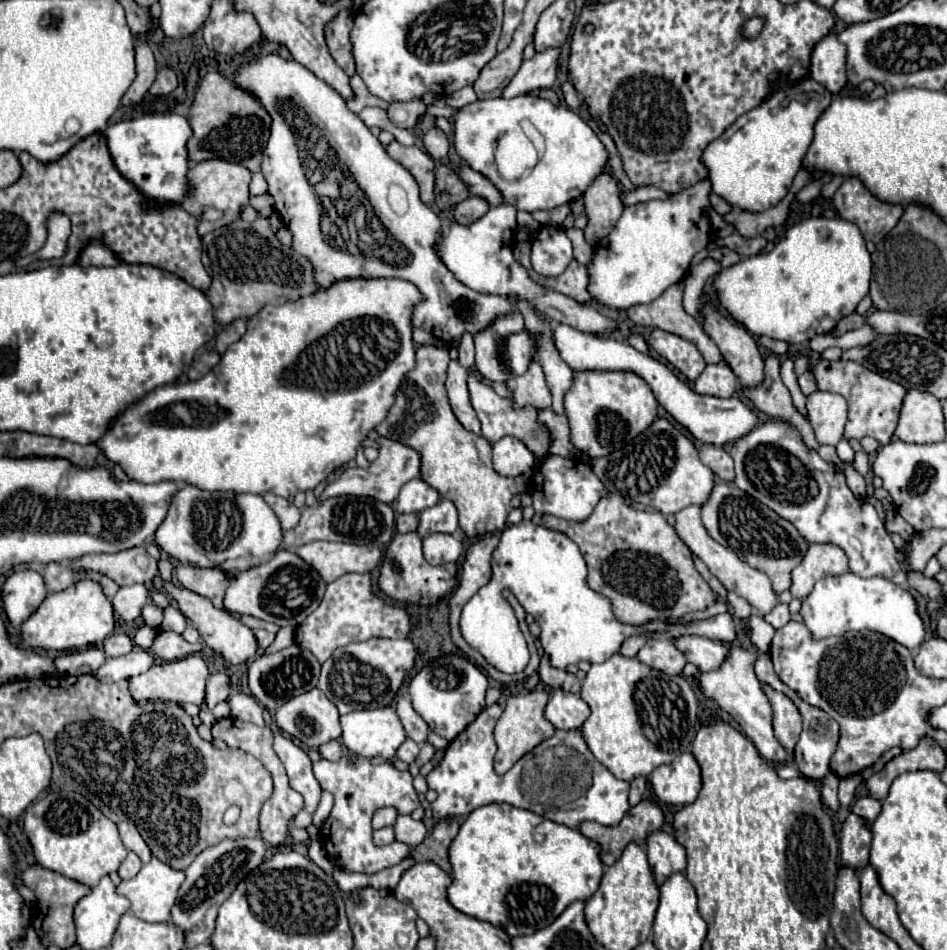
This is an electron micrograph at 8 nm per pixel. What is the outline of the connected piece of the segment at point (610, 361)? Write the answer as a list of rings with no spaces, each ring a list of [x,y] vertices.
[[[558,325],[554,329],[554,343],[560,351],[560,357],[568,363],[574,371],[586,371],[586,369],[598,369],[598,371],[632,371],[640,375],[650,389],[654,391],[658,403],[680,423],[684,425],[694,439],[700,439],[702,443],[710,445],[728,445],[734,439],[740,439],[742,435],[750,433],[758,425],[758,413],[750,409],[746,403],[742,403],[738,397],[720,399],[720,397],[708,397],[694,393],[684,381],[680,381],[666,365],[652,359],[650,355],[644,355],[636,351],[628,343],[614,341],[612,337],[600,337],[600,335],[588,335],[572,329],[570,325]]]

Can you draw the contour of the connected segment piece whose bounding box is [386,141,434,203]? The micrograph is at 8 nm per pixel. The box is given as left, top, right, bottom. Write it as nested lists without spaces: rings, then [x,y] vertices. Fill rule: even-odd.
[[[392,141],[386,147],[388,155],[398,161],[402,167],[406,167],[412,177],[416,179],[420,187],[420,199],[424,203],[434,201],[434,161],[426,151],[420,151],[416,145],[414,147],[404,147],[398,141]]]

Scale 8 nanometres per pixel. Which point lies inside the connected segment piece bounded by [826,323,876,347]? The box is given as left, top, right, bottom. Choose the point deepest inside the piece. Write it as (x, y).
(863, 336)

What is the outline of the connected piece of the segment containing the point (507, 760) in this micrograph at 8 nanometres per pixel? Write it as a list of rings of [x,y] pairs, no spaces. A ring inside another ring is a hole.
[[[544,689],[540,691],[530,691],[526,695],[510,695],[506,701],[506,709],[502,713],[502,717],[498,719],[494,737],[496,737],[496,745],[498,745],[498,753],[494,759],[494,769],[498,775],[504,775],[522,755],[530,753],[538,743],[542,743],[544,739],[554,735],[554,725],[550,721],[546,721],[544,717],[544,707],[548,703],[548,693]]]

